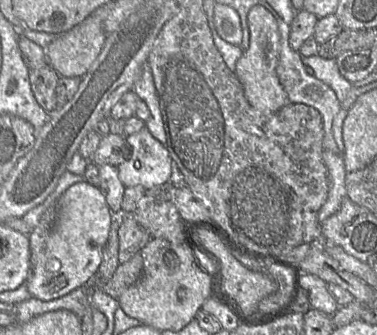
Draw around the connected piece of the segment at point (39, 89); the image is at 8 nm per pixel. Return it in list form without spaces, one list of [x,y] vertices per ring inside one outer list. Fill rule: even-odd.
[[[47,63],[36,69],[29,69],[29,80],[33,95],[48,113],[53,113],[57,109],[55,90],[60,76]]]

